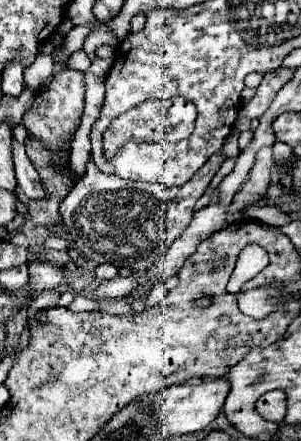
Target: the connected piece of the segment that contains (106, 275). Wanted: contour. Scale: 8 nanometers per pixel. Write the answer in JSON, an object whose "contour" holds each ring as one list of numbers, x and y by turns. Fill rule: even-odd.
{"contour":[[104,263,104,265,98,265,94,273,96,273,98,279,106,281,106,279,114,279,118,275,118,269,114,265,110,265,110,263]]}

